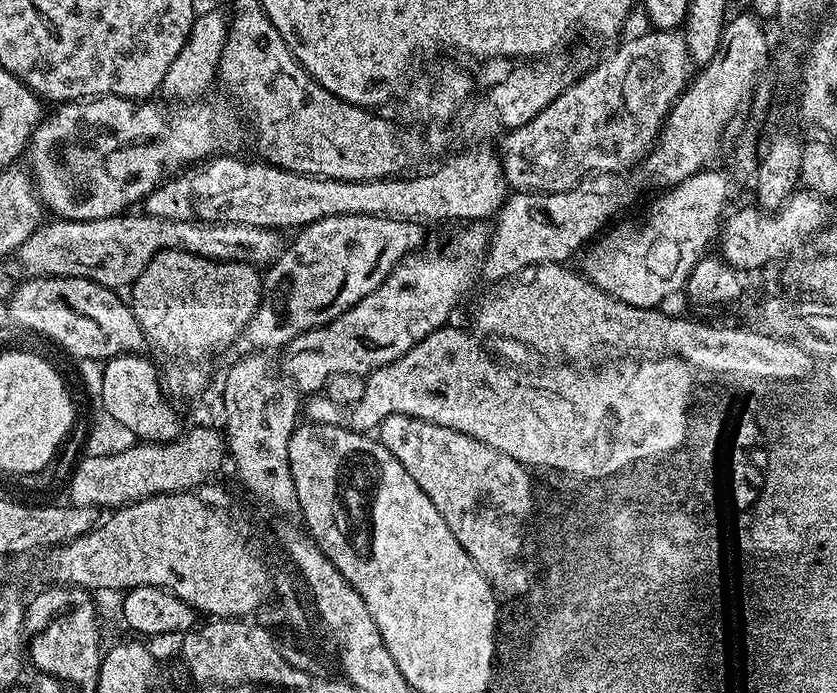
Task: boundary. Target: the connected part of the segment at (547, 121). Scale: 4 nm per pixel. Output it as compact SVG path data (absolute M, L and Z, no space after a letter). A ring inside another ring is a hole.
M650 30L642 38L625 41L597 68L589 67L561 96L554 98L538 118L530 118L526 126L511 129L503 137L504 145L499 145L498 155L509 189L517 192L565 192L581 184L586 176L629 169L652 151L664 131L672 107L694 75L692 54L680 30Z

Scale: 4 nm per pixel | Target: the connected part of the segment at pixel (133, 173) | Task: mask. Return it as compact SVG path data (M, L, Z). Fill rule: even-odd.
M98 96L74 100L59 105L57 112L49 111L34 130L26 149L32 155L30 173L35 181L39 200L53 217L62 220L97 220L121 215L131 204L139 205L145 196L165 179L166 174L183 169L184 148L164 144L164 116L156 112L156 102L137 102L121 96Z

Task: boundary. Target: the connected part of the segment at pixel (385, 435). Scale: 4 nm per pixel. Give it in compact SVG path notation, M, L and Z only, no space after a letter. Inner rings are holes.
M406 414L387 416L378 429L380 443L406 466L406 474L418 482L418 486L434 502L434 506L450 530L454 538L470 554L470 558L480 567L482 574L497 593L519 597L526 590L526 582L530 570L524 559L524 535L526 534L526 518L530 510L530 486L533 477L528 477L529 469L518 460L494 450L494 446L486 446L486 442L478 442L478 438L470 438L453 428L438 426L434 422L419 420Z

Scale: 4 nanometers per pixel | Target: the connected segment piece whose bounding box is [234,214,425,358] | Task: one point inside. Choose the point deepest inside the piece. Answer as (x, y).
(332, 264)

